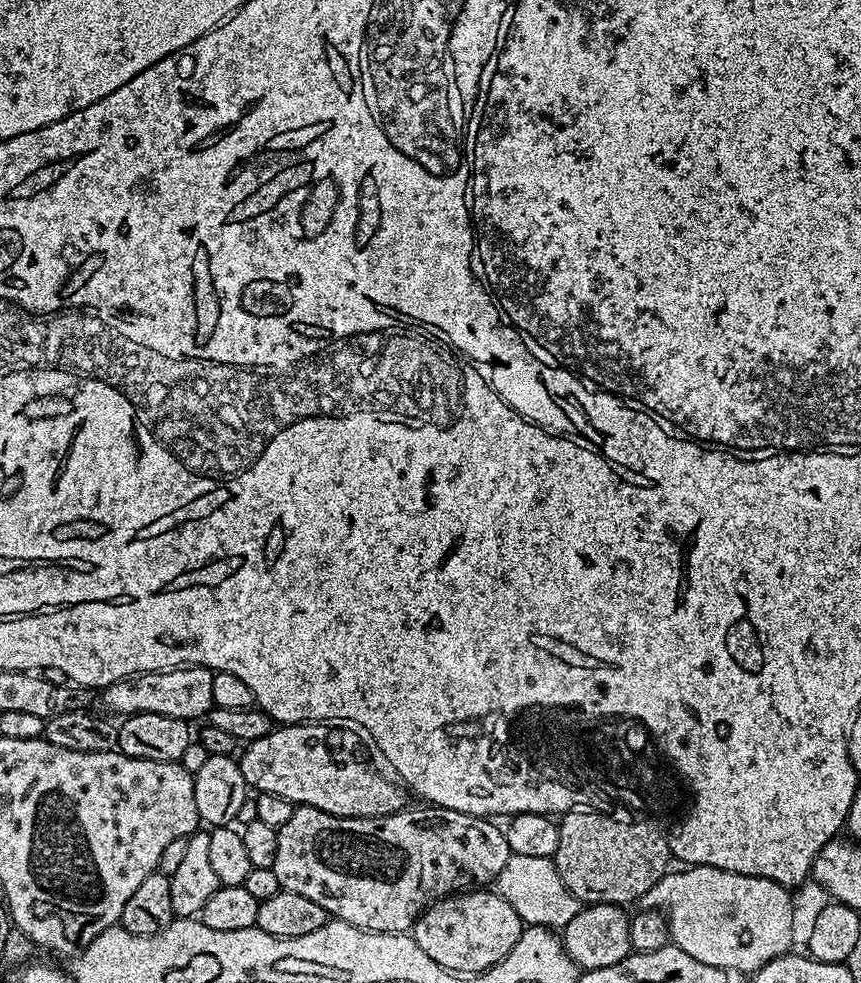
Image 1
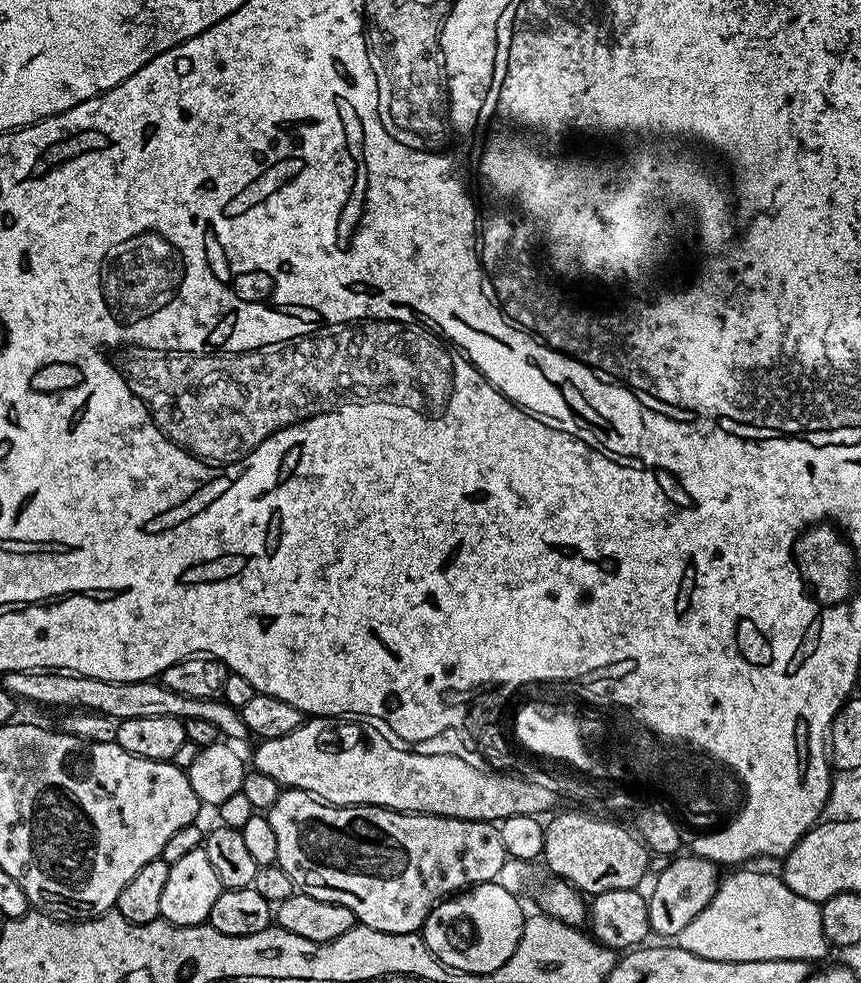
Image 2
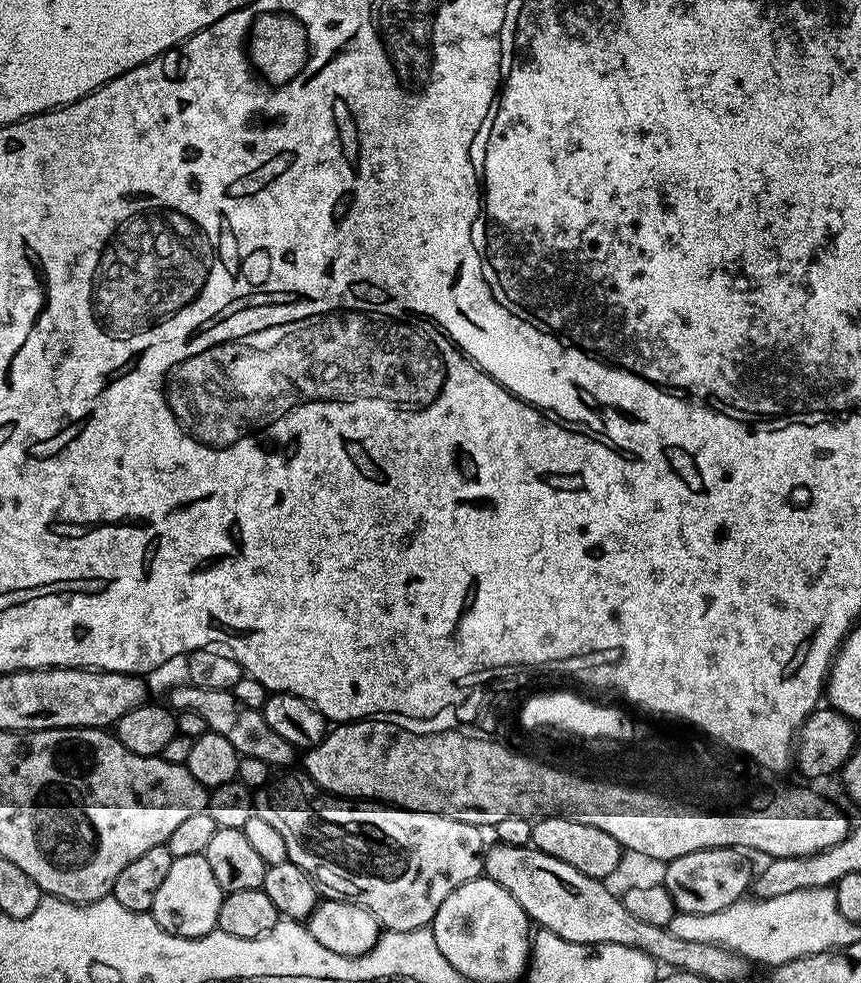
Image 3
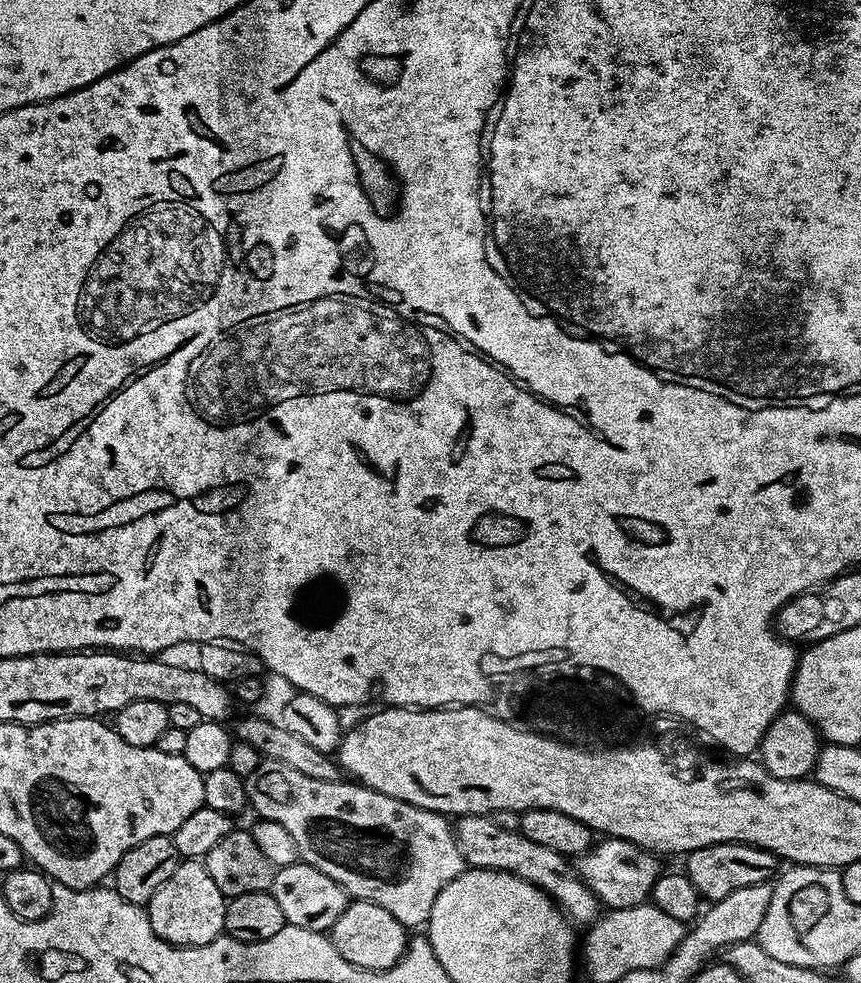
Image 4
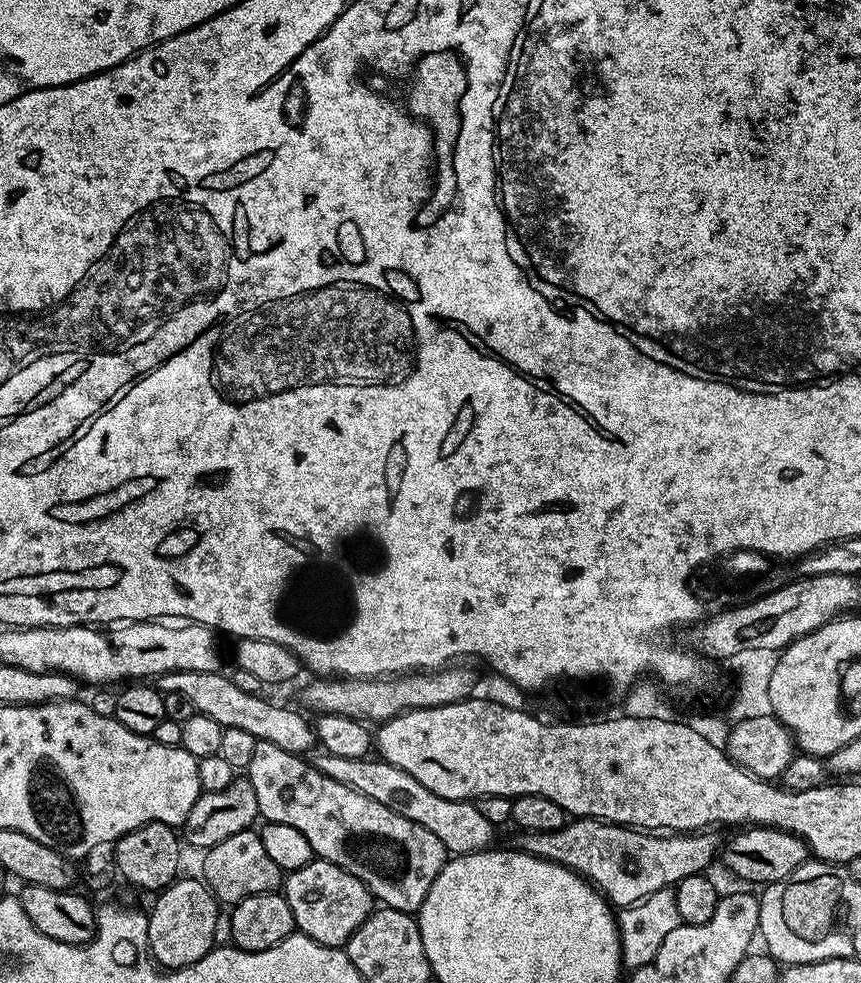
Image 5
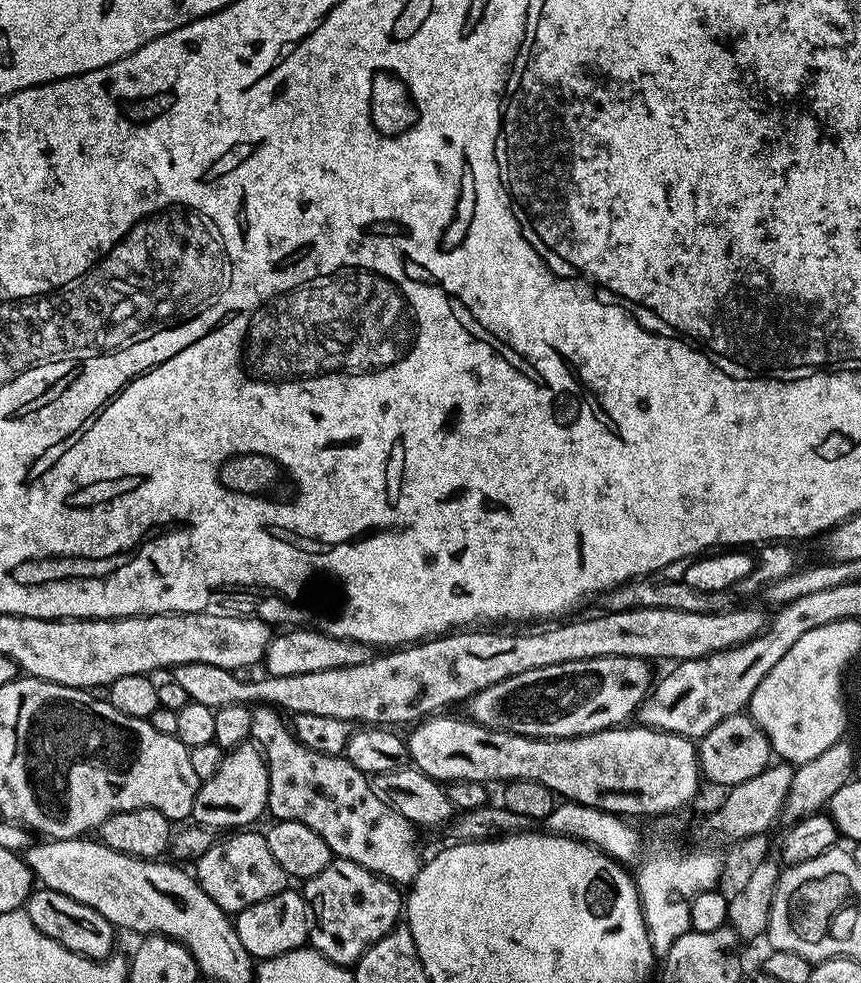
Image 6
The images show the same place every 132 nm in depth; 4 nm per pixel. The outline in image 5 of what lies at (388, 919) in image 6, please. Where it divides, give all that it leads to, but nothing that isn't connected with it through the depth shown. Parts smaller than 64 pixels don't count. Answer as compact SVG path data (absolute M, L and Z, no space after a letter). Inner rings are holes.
M314 858L302 870L287 873L282 880L282 894L290 902L295 931L327 948L343 949L348 940L366 922L374 910L372 891L357 876L342 870L334 862Z

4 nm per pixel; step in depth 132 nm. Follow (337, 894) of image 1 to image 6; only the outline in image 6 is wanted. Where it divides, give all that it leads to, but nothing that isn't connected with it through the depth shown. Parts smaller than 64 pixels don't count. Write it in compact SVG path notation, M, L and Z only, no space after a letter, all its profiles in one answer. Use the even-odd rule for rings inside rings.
M271 706L252 708L250 740L264 753L264 761L268 763L267 811L273 812L276 820L302 822L302 826L310 826L310 830L317 832L322 842L330 846L333 857L358 862L358 866L391 880L397 886L411 885L422 863L420 848L416 845L418 829L415 824L402 818L398 810L378 798L378 794L374 794L369 773L355 768L344 756L318 754L318 750L310 750L310 746L302 746L302 742L298 742L293 734L289 721Z

